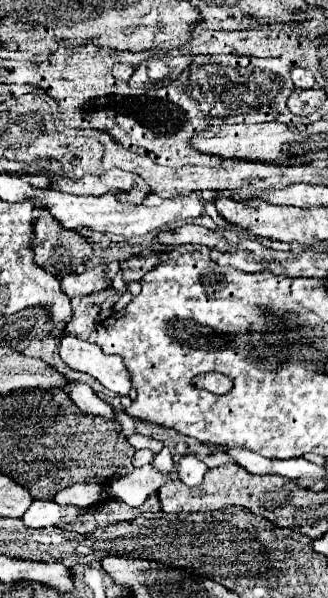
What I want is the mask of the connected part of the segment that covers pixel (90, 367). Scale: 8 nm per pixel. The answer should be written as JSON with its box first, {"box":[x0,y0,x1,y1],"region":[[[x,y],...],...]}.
{"box":[61,334,131,396],"region":[[[65,334],[61,338],[61,358],[71,370],[91,374],[115,394],[125,396],[131,390],[131,380],[121,358],[105,356],[93,342],[85,342],[75,334]]]}

